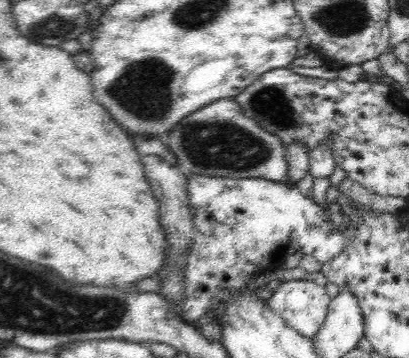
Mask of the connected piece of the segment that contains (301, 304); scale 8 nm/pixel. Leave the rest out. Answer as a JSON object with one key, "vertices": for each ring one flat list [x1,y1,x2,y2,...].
{"vertices":[[303,279,281,282,267,302,296,333,309,339,317,335,331,304,325,285]]}

